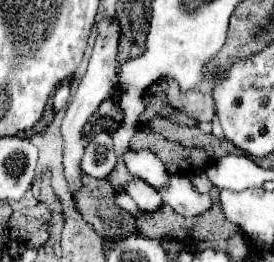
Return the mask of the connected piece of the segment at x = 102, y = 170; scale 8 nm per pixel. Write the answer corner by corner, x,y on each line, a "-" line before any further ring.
107,132
97,134
85,146
85,154
81,158
81,170
91,178
107,176
115,166
115,152
113,140

